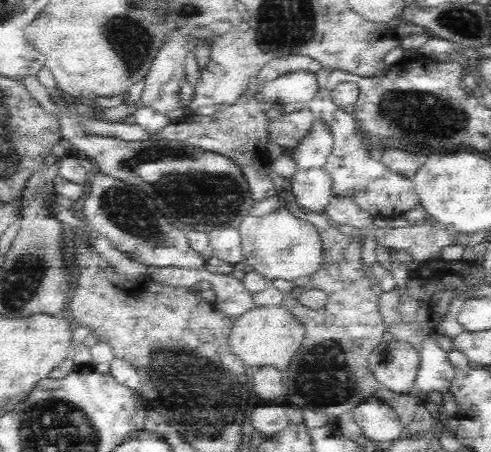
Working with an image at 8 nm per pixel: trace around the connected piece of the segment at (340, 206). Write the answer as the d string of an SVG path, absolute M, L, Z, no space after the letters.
M333 196L326 206L326 214L331 223L365 229L372 225L372 217L364 212L355 202L346 198Z

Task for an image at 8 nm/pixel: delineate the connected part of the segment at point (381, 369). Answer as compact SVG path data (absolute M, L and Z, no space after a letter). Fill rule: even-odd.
M401 341L380 342L368 358L368 367L384 388L410 394L420 368L419 351Z

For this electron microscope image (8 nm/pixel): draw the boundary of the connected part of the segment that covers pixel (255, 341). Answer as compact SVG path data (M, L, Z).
M282 305L255 306L235 319L229 335L229 346L232 353L237 354L250 368L250 374L267 365L287 372L305 337L305 325L289 309Z

